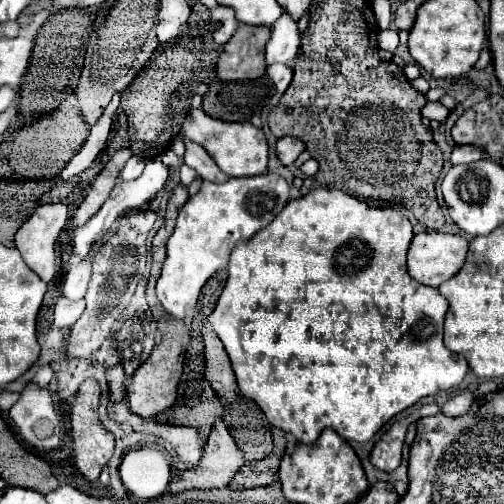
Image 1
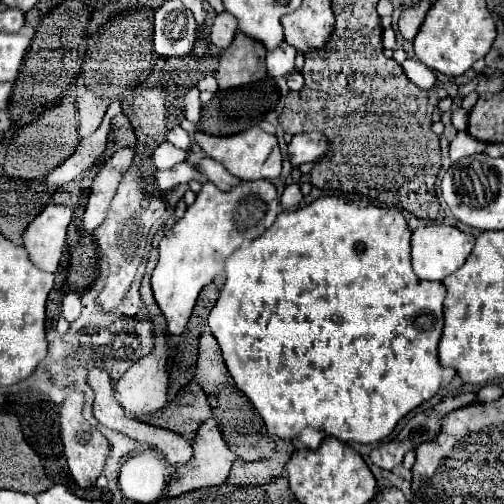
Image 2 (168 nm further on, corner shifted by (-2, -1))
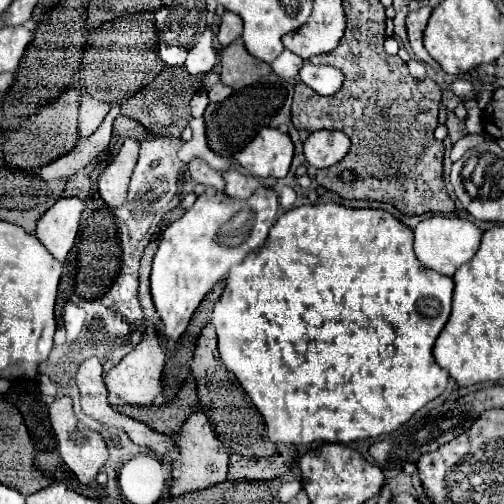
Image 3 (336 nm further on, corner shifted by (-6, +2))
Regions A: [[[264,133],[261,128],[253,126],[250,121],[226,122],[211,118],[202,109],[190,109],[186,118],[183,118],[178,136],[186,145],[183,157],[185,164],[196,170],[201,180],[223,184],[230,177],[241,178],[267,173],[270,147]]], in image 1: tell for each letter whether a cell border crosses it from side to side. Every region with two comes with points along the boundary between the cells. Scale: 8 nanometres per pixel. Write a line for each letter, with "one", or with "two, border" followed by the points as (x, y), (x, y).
A: two, border (180, 133), (195, 141), (230, 176)

